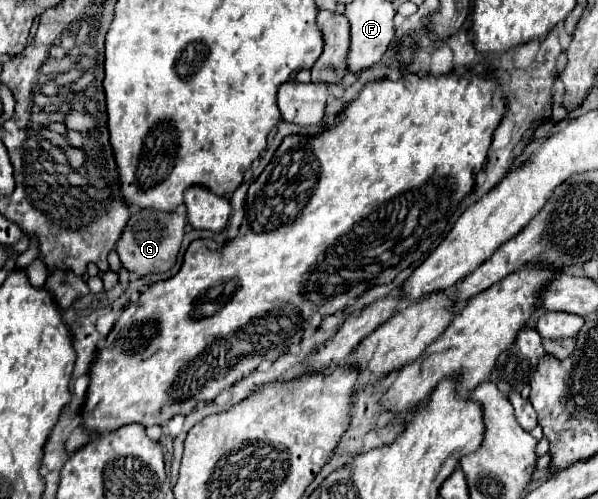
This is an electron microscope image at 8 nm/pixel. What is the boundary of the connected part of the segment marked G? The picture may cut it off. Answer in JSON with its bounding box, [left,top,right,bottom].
[117,210,185,278]

